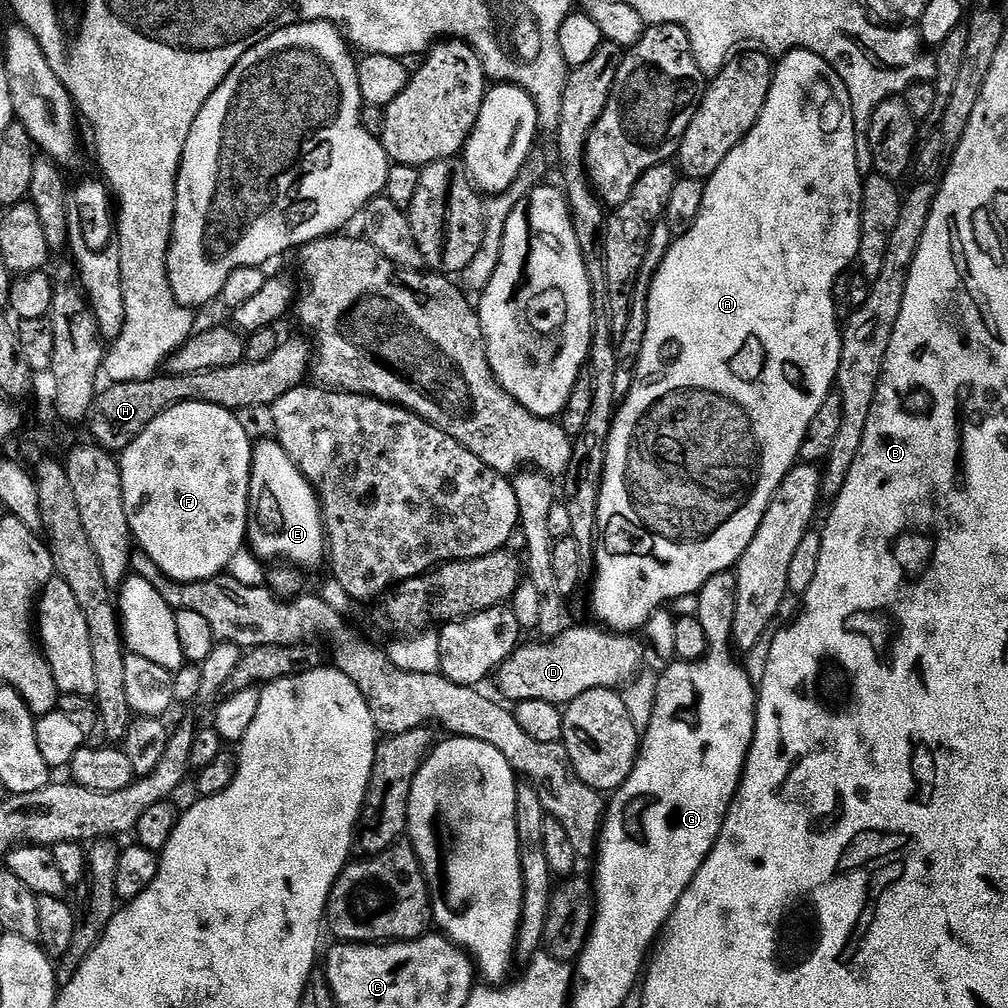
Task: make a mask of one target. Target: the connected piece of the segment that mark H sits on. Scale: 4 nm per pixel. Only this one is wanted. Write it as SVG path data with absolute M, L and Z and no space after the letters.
M307 339L288 340L280 344L265 360L253 364L241 362L228 368L212 368L206 372L190 374L157 374L152 379L132 381L125 384L109 383L108 389L101 389L95 397L86 426L90 428L93 443L111 454L119 454L128 447L131 440L154 418L176 404L185 402L206 402L207 405L222 406L228 411L242 412L248 408L268 408L275 400L282 398L293 388L301 387L310 370L313 351Z

